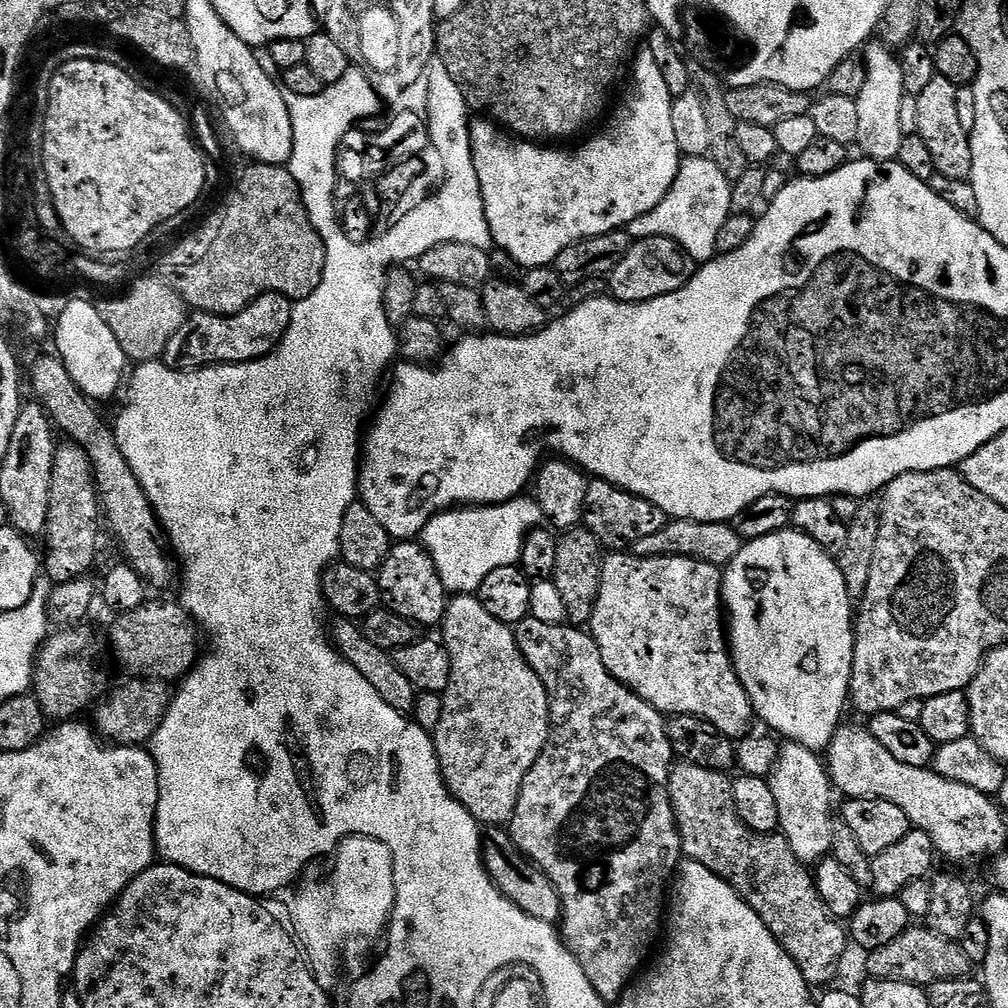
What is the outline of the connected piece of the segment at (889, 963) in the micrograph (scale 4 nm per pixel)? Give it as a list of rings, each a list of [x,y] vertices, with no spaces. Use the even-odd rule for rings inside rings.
[[[909,926],[900,937],[869,954],[869,974],[878,980],[910,982],[921,986],[935,986],[940,980],[955,981],[968,968],[968,956],[963,943],[938,934],[932,927]]]

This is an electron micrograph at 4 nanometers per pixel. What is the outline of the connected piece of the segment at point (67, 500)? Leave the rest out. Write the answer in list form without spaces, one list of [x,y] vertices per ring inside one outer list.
[[[75,442],[61,443],[56,449],[54,458],[54,478],[52,479],[52,497],[50,498],[50,510],[48,511],[48,523],[46,525],[46,537],[48,536],[48,560],[46,556],[46,572],[53,576],[56,582],[76,582],[79,576],[81,578],[89,575],[88,570],[96,560],[96,543],[100,540],[100,524],[102,528],[102,505],[100,503],[100,493],[96,491],[96,475],[92,473],[92,463],[86,454],[86,450],[80,444]]]

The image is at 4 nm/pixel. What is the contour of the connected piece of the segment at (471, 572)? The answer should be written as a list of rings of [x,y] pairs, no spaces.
[[[520,494],[501,503],[483,506],[456,506],[432,517],[424,527],[422,543],[434,558],[434,566],[445,588],[455,589],[456,580],[482,581],[490,570],[498,570],[498,566],[519,565],[526,537],[542,520],[539,503],[525,496]]]

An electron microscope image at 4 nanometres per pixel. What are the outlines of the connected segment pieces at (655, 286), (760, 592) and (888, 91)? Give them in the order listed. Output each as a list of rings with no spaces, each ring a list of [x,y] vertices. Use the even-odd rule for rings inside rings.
[[[645,236],[637,239],[631,250],[618,262],[610,277],[610,292],[615,299],[627,304],[641,304],[666,294],[674,294],[694,271],[694,260],[680,241],[665,236]]]
[[[785,530],[775,532],[769,536],[763,536],[757,540],[747,541],[741,547],[740,553],[734,557],[732,563],[727,565],[724,572],[724,595],[726,608],[732,611],[732,624],[736,628],[745,628],[748,632],[756,635],[756,645],[753,646],[752,652],[756,655],[756,669],[753,670],[752,676],[760,683],[760,688],[764,692],[751,693],[752,707],[755,715],[760,716],[775,730],[781,737],[813,750],[827,749],[828,743],[832,741],[832,736],[836,732],[838,725],[841,723],[840,715],[844,712],[844,704],[849,703],[850,689],[852,686],[852,663],[854,662],[854,650],[856,649],[856,630],[854,627],[854,597],[848,590],[846,578],[844,577],[841,565],[838,563],[831,551],[825,548],[820,541],[807,536],[805,532],[795,530]]]
[[[872,42],[863,49],[862,59],[866,70],[866,82],[855,96],[858,108],[858,130],[860,137],[858,148],[861,148],[867,159],[877,162],[896,160],[902,150],[906,135],[900,115],[904,112],[904,65],[894,57],[893,49],[883,42]]]

